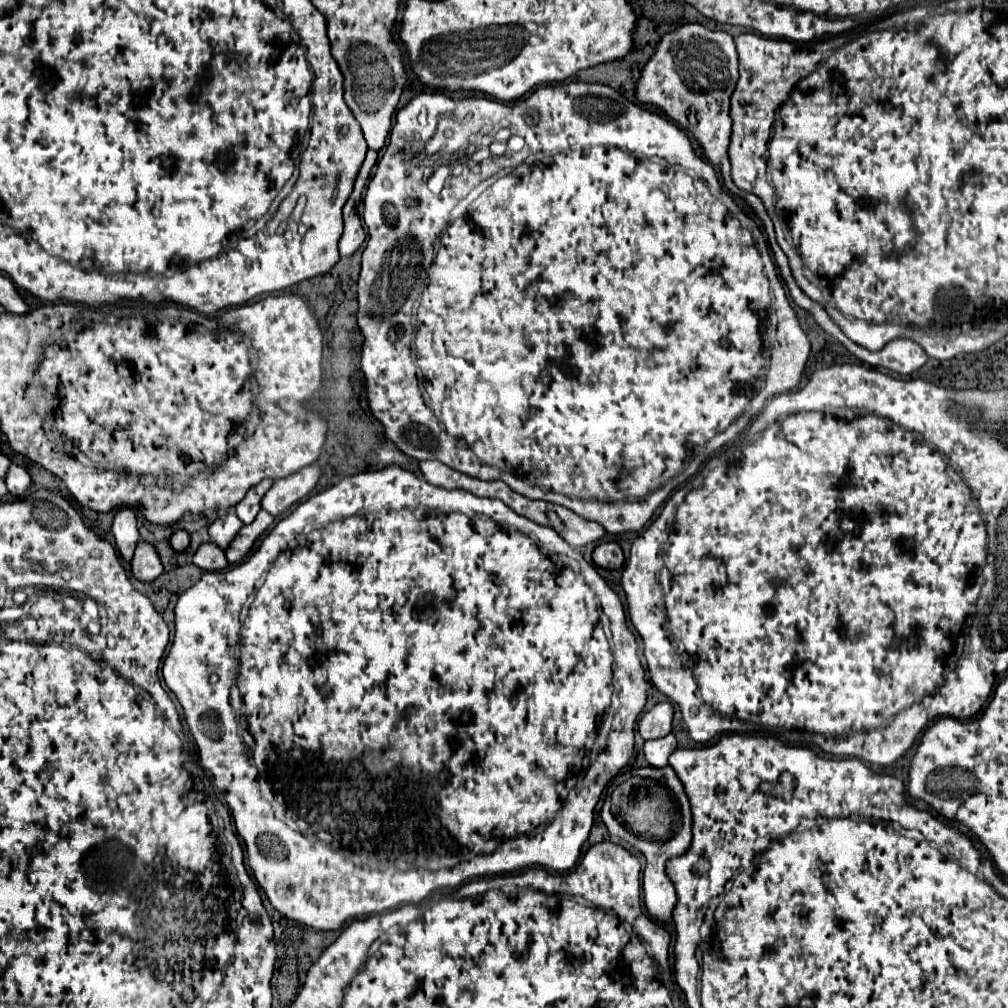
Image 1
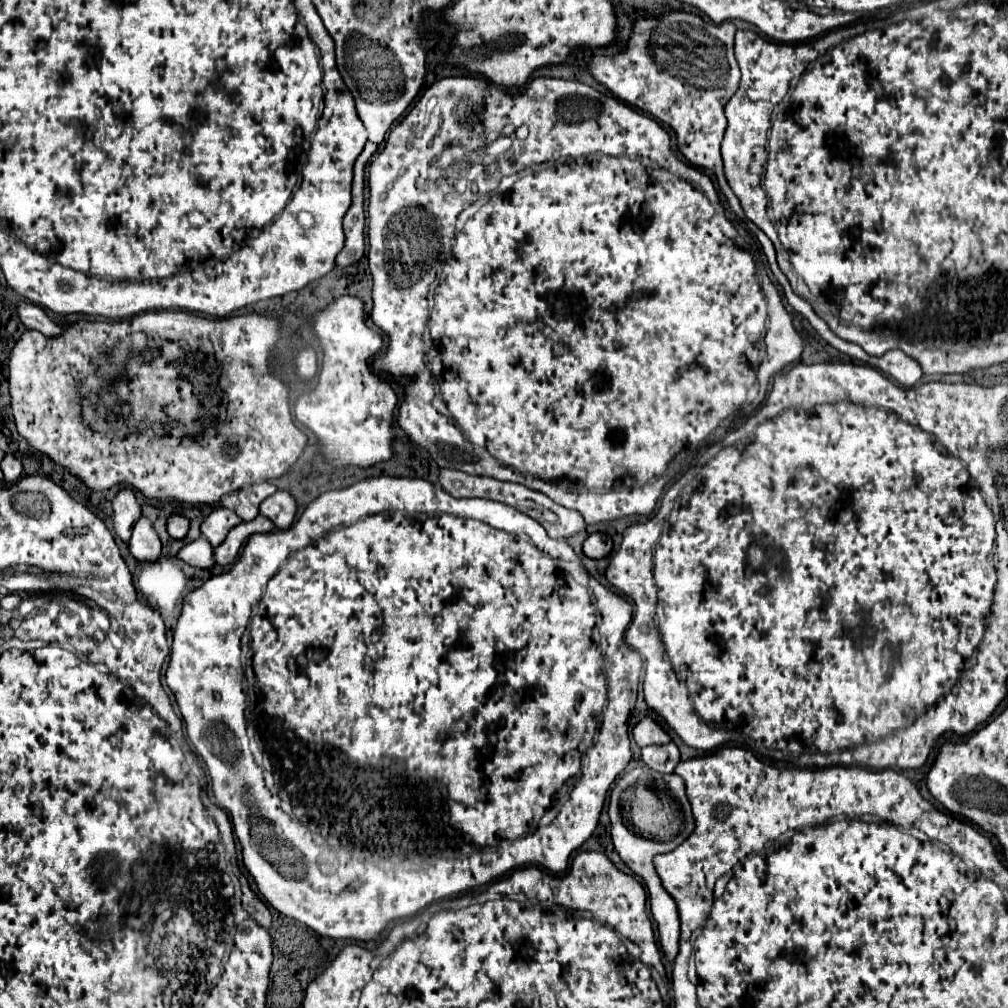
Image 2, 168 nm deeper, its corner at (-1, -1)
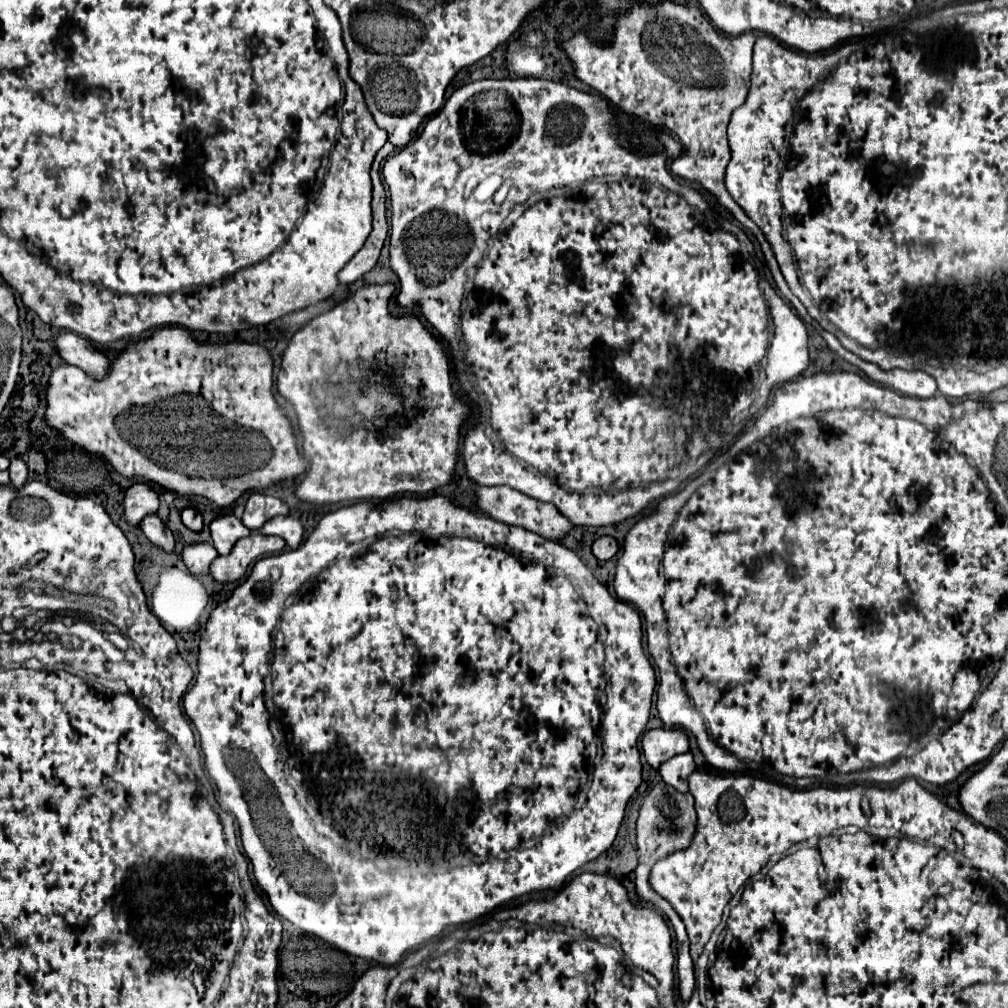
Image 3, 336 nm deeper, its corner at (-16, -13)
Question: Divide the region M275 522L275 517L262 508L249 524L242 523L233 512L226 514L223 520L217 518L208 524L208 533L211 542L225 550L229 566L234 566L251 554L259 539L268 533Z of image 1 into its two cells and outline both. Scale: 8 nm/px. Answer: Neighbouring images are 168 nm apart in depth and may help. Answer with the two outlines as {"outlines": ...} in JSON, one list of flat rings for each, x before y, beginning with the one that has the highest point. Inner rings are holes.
{"outlines":[[[260,508,260,512,258,512,258,516,254,518,254,521,243,525,238,535,225,550,229,566,234,566,245,560,256,547,259,539,268,533,275,522,276,519,273,515]],[[233,513,226,514,225,519,215,519,212,524,208,524,208,533,211,542,216,543,217,547,226,550,232,543,232,540,238,535,245,523,242,523,238,516]]]}

